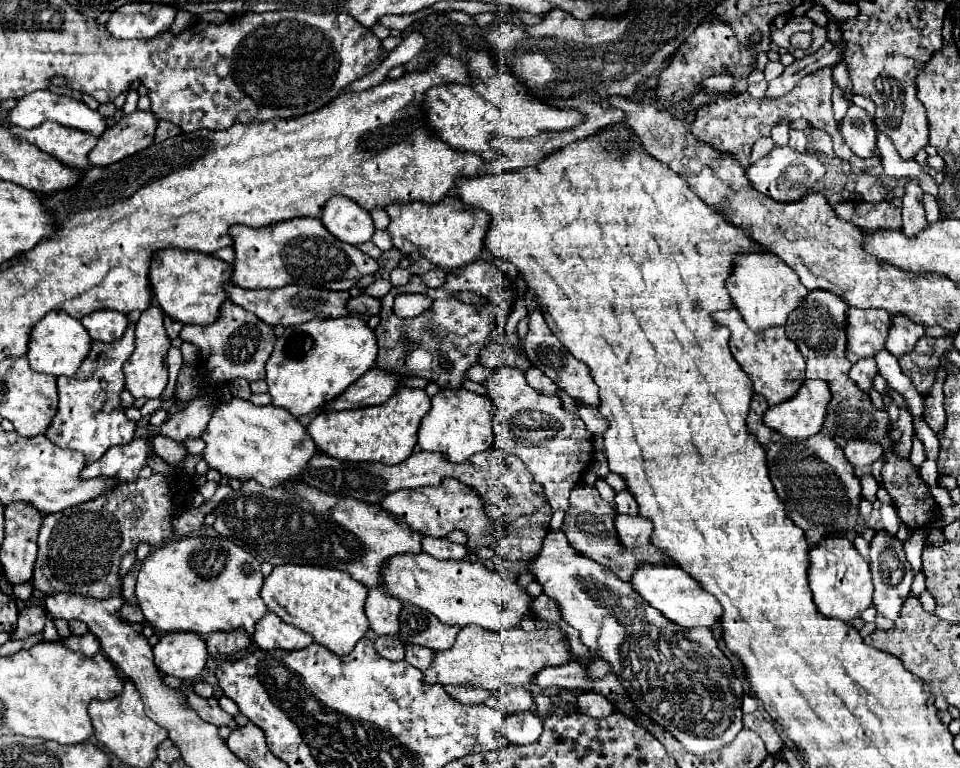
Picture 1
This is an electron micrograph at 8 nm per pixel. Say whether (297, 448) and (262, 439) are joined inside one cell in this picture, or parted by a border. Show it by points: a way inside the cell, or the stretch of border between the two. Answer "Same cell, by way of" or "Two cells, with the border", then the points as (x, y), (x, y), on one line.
Same cell, by way of (296, 453), (291, 466)

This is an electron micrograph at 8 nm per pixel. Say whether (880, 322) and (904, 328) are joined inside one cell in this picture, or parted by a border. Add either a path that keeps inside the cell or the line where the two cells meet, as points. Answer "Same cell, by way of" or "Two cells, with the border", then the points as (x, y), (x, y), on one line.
Two cells, with the border (885, 348), (885, 342), (888, 338), (888, 333), (891, 327), (891, 314)

